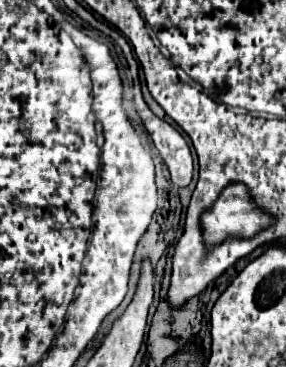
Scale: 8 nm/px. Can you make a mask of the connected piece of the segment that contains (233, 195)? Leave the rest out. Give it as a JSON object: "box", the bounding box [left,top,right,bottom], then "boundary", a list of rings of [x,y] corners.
{"box":[202,183,268,245],"boundary":[[[240,183],[228,185],[212,209],[202,215],[206,245],[218,245],[226,235],[252,237],[264,229],[266,223],[268,217],[254,207],[248,189]]]}

